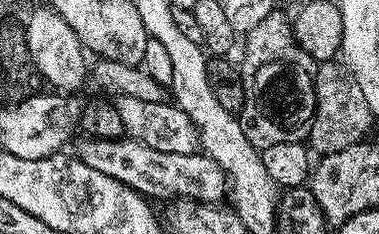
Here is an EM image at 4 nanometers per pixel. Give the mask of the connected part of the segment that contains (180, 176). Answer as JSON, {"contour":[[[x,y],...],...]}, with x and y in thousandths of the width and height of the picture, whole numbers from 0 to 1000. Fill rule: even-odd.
{"contour":[[[351,620],[330,637],[330,658],[330,671],[335,671],[332,697],[327,684],[317,679],[322,671],[303,675],[311,684],[306,684],[301,697],[301,718],[296,718],[293,748],[301,769],[311,769],[332,795],[346,795],[356,808],[367,803],[369,765],[375,765],[391,782],[406,782],[438,816],[459,816],[456,829],[488,846],[520,850],[522,859],[533,863],[575,868],[594,846],[599,803],[594,739],[583,714],[541,654],[522,645],[509,645],[491,658],[438,654],[412,637],[393,637]]]}

